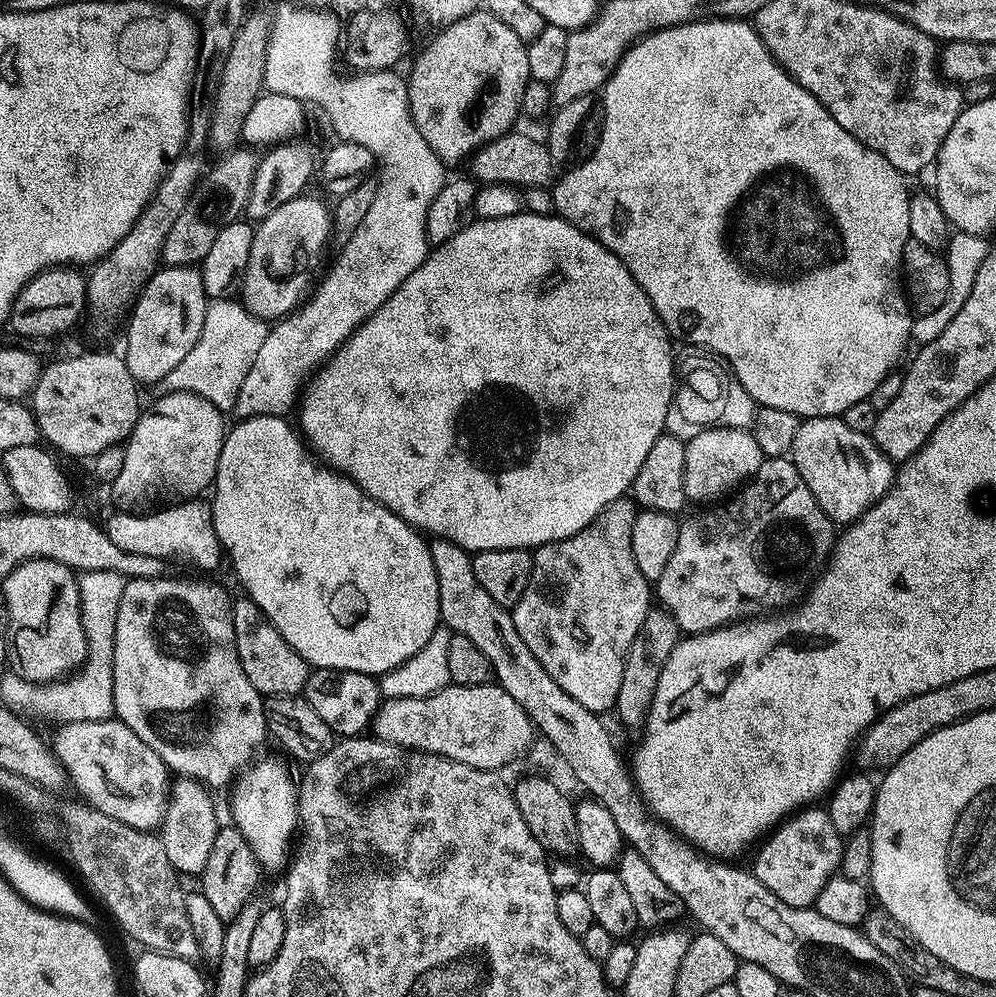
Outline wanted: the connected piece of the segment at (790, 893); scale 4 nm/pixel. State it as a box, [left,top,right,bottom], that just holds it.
[754,806,844,908]

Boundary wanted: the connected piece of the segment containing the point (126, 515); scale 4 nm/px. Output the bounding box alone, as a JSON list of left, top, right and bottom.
[104,498,224,570]

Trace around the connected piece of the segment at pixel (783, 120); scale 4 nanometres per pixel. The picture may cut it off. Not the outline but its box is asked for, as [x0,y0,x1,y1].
[550,18,914,418]

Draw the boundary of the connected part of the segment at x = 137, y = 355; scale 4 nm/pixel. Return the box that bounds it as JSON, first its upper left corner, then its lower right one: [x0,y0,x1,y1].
[122,266,209,385]

